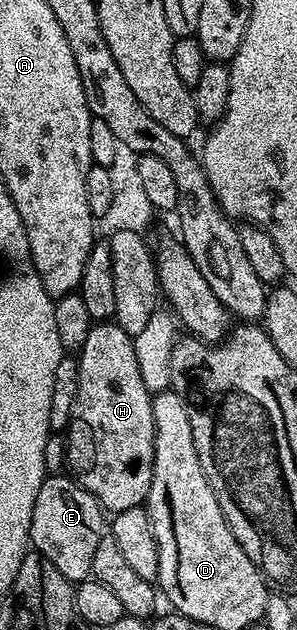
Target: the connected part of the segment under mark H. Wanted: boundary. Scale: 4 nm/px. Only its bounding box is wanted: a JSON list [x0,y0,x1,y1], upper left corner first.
[64,320,154,514]

